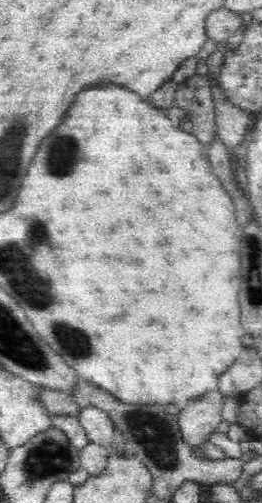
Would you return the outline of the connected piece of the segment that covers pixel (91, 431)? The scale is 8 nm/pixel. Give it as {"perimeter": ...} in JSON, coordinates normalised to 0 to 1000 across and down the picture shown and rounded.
{"perimeter":[[[347,805],[309,807],[290,831],[340,881],[420,889],[427,875],[420,829],[393,813]]]}

